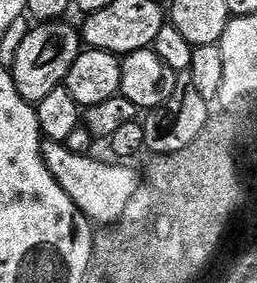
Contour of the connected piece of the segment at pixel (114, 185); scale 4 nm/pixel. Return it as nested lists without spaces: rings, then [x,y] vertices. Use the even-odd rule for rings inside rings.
[[[46,140],[41,146],[41,157],[45,160],[45,166],[51,171],[51,175],[67,191],[67,195],[77,206],[82,214],[85,213],[93,221],[101,225],[109,225],[112,221],[120,222],[125,208],[133,201],[137,189],[139,193],[139,181],[137,185],[137,173],[128,169],[128,164],[113,163],[108,165],[105,161],[96,161],[92,155],[85,153],[73,153],[64,144]]]

